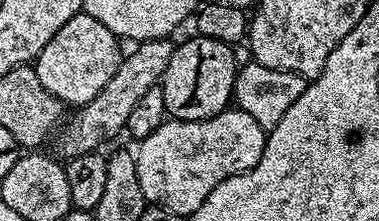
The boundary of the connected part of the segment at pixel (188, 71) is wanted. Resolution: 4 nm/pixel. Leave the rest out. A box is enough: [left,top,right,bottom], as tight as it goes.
[159,37,237,122]

